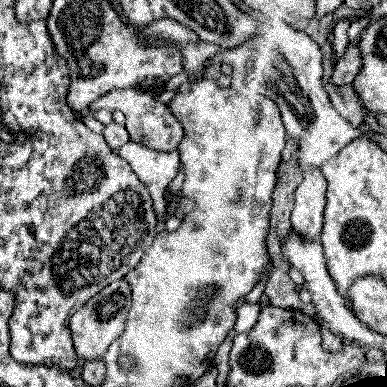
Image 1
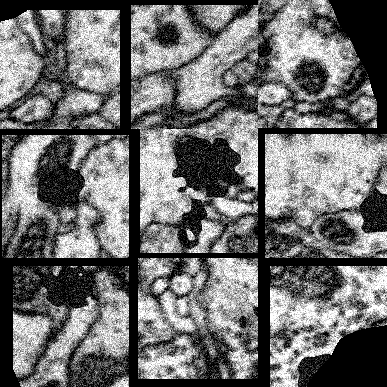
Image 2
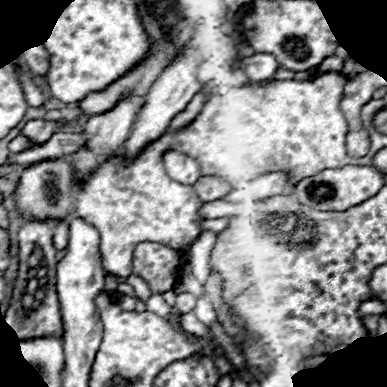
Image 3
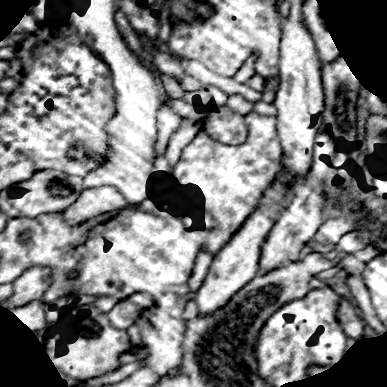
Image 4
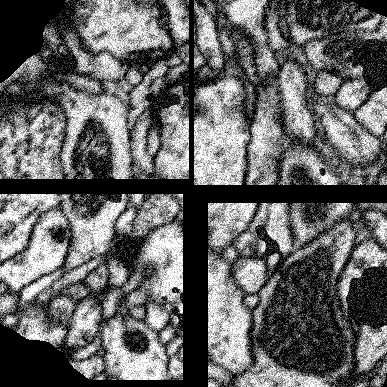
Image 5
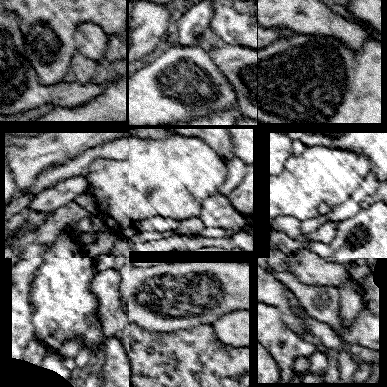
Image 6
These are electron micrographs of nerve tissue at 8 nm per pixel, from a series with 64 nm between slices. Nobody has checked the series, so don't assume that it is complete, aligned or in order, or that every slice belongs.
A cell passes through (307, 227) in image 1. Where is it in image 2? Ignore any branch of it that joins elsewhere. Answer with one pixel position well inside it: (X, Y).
(140, 97)

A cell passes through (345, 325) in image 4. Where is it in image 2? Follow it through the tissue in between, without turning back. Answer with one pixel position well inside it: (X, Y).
(52, 19)

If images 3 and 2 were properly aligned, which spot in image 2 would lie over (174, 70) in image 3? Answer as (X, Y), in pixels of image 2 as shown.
(199, 74)

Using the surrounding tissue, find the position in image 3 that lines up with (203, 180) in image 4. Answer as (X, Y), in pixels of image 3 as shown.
(180, 208)

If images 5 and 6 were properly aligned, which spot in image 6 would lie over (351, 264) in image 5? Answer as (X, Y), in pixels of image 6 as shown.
(241, 40)

